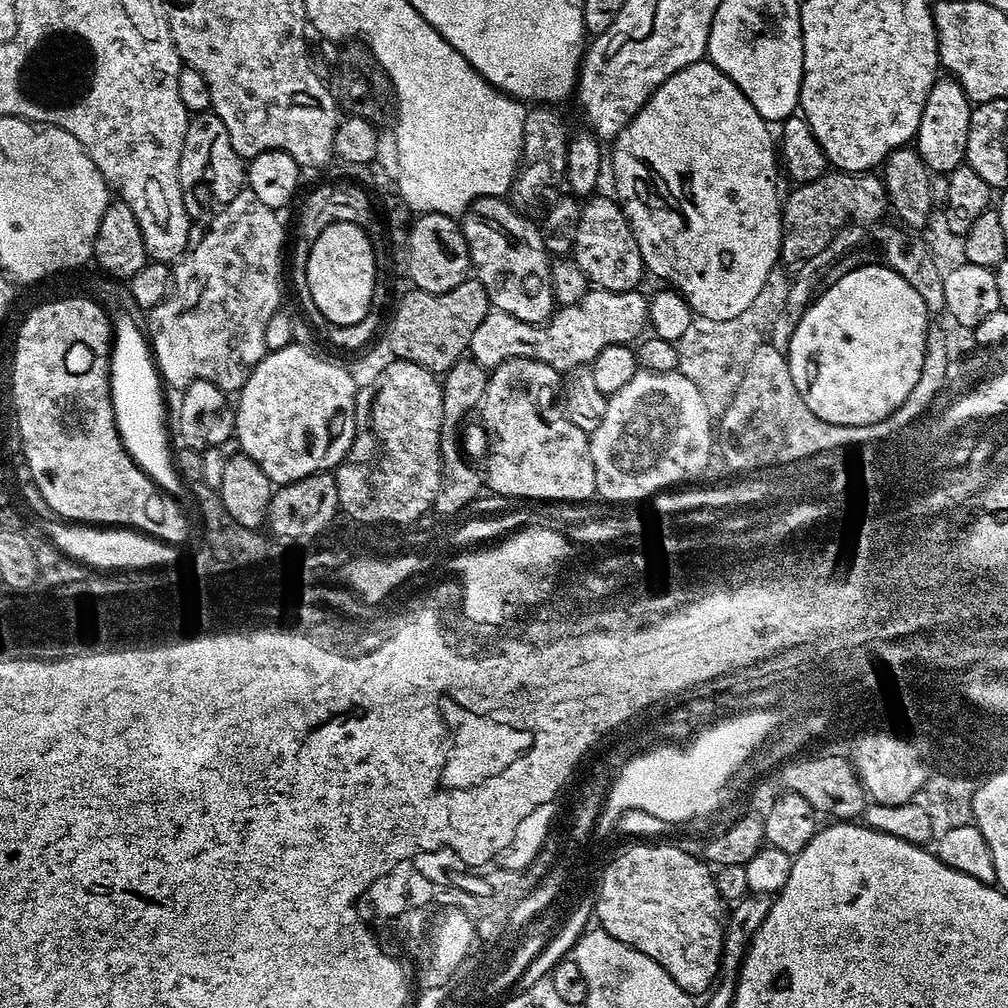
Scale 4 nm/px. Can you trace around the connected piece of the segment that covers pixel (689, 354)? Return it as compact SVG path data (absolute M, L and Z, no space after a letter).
M750 314L742 320L738 319L738 322L734 322L734 318L711 320L696 316L687 327L686 334L681 336L676 344L679 350L678 370L686 378L690 378L694 386L698 386L702 398L706 398L706 406L713 414L720 414L727 407L739 383L742 382L744 368L751 358L750 338L748 342L746 338L742 338L746 332L742 326L744 322L750 324Z

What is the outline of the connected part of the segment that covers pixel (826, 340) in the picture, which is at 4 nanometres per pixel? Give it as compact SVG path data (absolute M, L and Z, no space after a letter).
M861 263L838 278L838 282L827 285L805 308L786 345L794 386L823 423L866 426L878 422L906 402L906 394L914 390L914 382L922 374L922 362L928 352L928 300L902 274L883 263L875 263Z

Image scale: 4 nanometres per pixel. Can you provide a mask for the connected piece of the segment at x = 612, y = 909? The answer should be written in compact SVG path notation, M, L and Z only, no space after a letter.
M658 842L633 843L636 844L633 848L625 847L608 865L608 880L601 878L600 882L595 919L599 927L618 938L618 942L626 942L626 946L634 946L634 950L646 954L646 958L654 958L684 992L707 993L720 975L726 901L718 894L713 869L699 855L691 856L686 849L672 844L654 843Z

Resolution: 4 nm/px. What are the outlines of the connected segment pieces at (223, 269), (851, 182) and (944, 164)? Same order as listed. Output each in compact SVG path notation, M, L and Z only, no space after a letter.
M245 190L219 210L209 224L193 223L189 227L188 244L180 259L171 265L172 287L168 296L147 313L146 336L163 383L169 389L183 390L196 380L205 380L224 393L239 393L268 351L266 322L282 308L280 259L286 256L286 240L284 244L284 228L276 217L277 209L265 206L255 194Z
M829 170L822 178L793 187L791 190L793 192L789 196L787 193L782 204L780 260L793 266L814 258L814 254L829 248L836 232L842 231L847 224L871 226L883 221L889 211L888 191L884 189L884 181L872 172L853 174Z
M940 78L933 84L926 98L926 106L922 106L922 118L918 122L914 141L916 153L920 155L922 162L926 162L929 172L947 174L965 163L966 134L970 134L973 107L963 86L955 78Z

